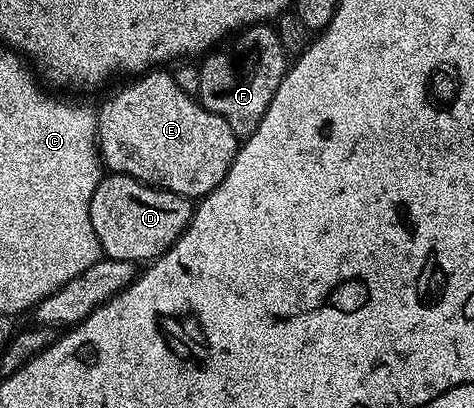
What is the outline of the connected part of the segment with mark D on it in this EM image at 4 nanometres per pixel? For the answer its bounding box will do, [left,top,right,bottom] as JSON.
[90,173,195,265]

